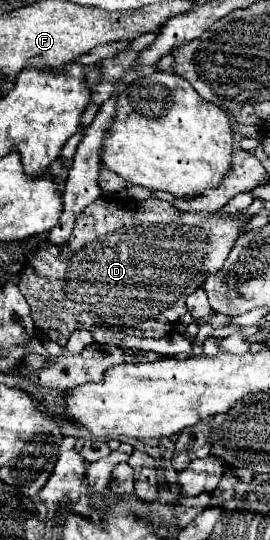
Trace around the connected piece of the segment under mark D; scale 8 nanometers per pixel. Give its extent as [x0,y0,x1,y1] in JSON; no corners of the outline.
[18,198,248,346]

